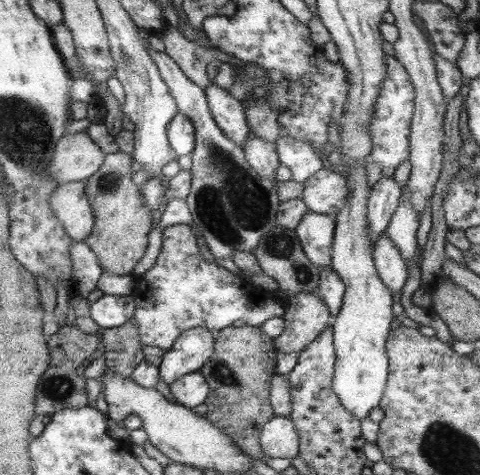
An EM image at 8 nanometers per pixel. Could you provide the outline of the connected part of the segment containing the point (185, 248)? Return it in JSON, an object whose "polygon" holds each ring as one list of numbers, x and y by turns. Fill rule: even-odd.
{"polygon":[[189,226,166,227,162,230,160,242,161,248,154,266,139,277,144,281,143,295,133,299,135,309,132,319,142,344,166,351,186,329,202,327,217,333,238,319,246,326,256,327,266,319,282,317,286,301,276,300,275,292,266,293,250,281,203,260,198,254,196,236]]}

